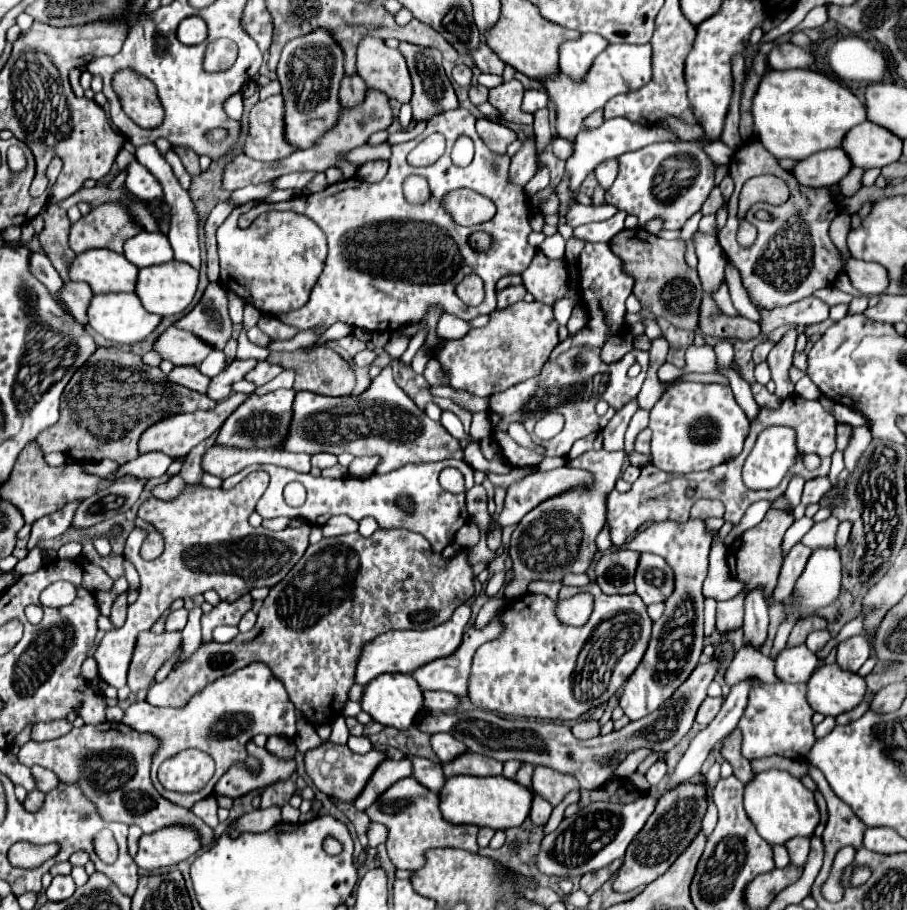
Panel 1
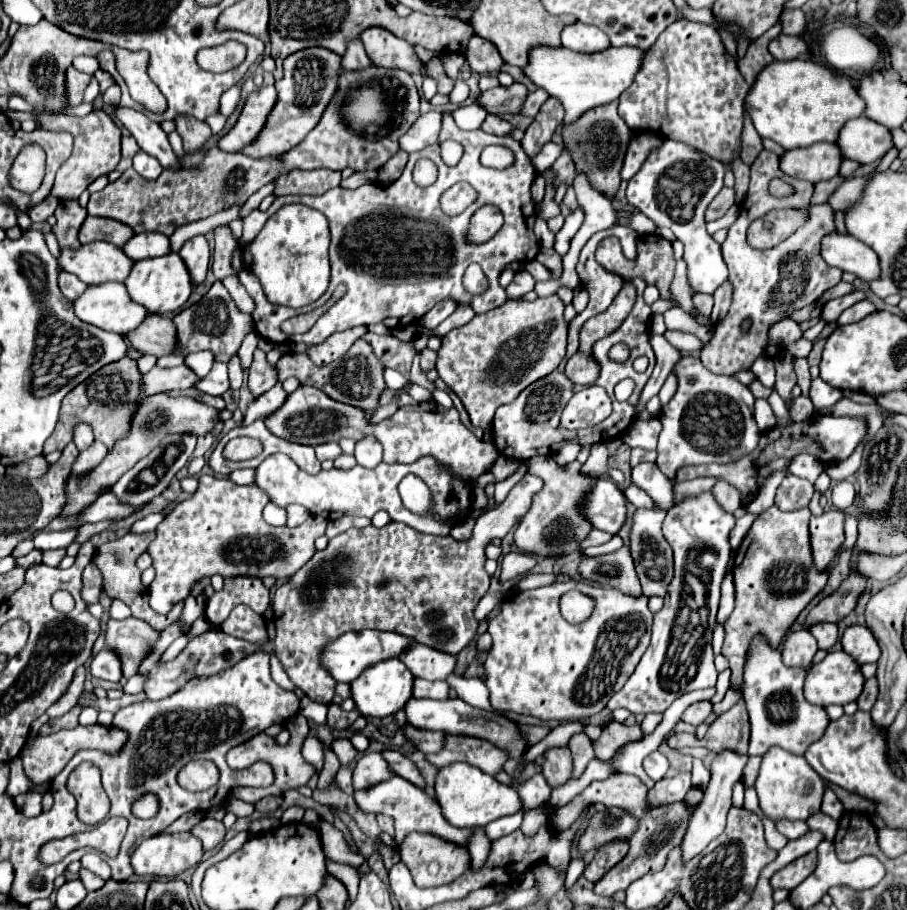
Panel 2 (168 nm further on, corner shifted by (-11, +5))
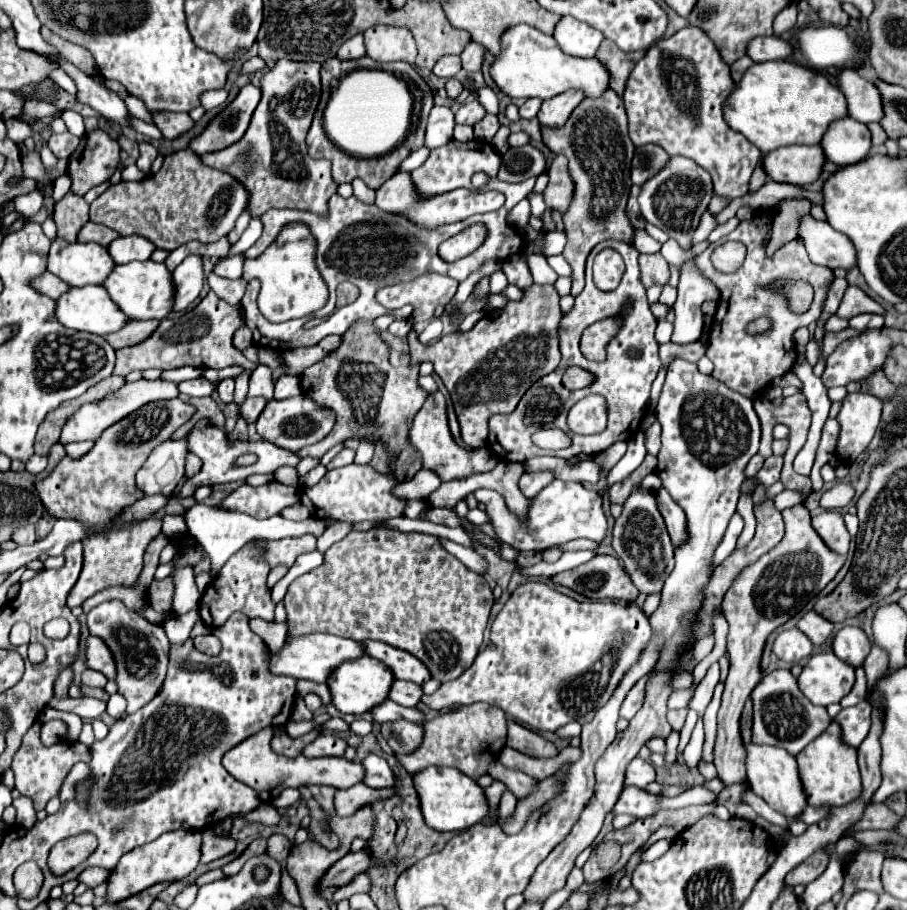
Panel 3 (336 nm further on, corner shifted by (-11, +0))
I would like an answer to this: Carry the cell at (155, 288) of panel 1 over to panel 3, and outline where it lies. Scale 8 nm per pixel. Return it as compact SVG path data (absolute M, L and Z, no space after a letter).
M153 260L115 266L113 274L109 274L103 286L109 290L109 296L115 300L115 304L121 310L125 310L125 314L131 320L151 320L151 318L163 320L169 316L173 308L173 294L175 294L173 276L169 270L165 270L165 264Z

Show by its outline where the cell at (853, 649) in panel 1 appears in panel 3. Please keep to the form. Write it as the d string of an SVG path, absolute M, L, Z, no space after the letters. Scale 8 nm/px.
M855 626L841 628L837 632L837 636L833 638L833 652L837 654L837 658L851 664L853 668L863 666L865 658L869 656L871 646L873 644L867 638L867 634L861 628L855 628Z

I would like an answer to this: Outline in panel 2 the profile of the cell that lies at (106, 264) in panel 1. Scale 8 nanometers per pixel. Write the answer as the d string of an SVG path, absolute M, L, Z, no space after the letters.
M93 241L77 249L61 249L59 267L77 275L87 285L99 285L107 281L125 281L133 261L115 245L107 241Z

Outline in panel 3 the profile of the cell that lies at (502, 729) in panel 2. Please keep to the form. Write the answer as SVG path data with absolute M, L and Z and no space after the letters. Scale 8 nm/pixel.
M385 700L381 706L377 706L375 710L371 710L371 716L379 724L393 722L393 720L409 720L409 722L417 722L419 726L425 724L425 714L419 708L397 706L393 700Z

